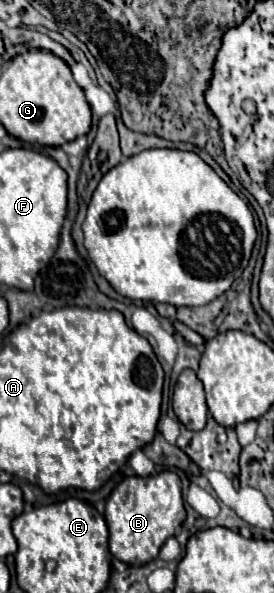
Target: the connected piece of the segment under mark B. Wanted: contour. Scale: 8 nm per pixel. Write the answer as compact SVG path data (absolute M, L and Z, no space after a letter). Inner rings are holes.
M164 470L152 476L128 476L110 494L104 510L108 524L110 552L130 564L142 566L158 556L160 546L174 536L176 528L184 522L186 510L182 500L182 484L176 472Z

